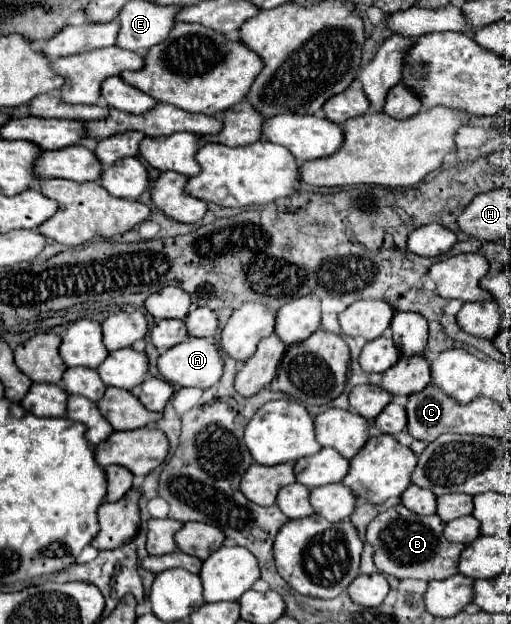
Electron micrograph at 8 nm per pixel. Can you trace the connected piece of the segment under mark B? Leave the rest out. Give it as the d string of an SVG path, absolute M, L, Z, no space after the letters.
M404 505L386 509L368 525L366 541L374 547L374 563L396 579L446 579L458 573L458 559L464 549L462 543L450 543L444 537L444 521L438 515L416 515Z

